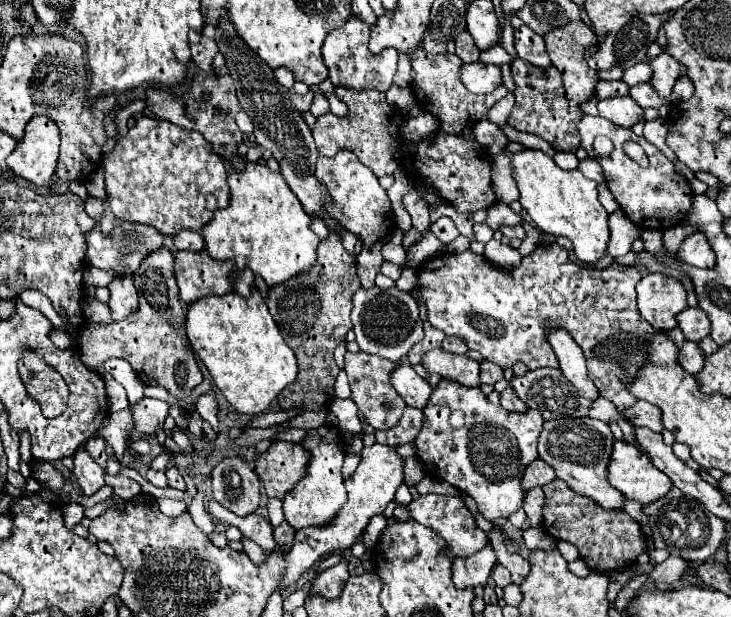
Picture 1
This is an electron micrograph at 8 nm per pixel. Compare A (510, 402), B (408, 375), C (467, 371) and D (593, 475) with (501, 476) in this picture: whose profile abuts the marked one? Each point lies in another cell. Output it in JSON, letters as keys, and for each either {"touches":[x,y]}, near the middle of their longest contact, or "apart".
{"A":{"touches":[511,411]},"B":{"touches":[427,399]},"C":{"touches":[459,382]},"D":{"touches":[537,440]}}

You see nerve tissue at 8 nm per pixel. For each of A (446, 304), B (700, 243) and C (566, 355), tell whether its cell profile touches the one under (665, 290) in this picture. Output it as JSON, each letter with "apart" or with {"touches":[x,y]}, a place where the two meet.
{"A":{"touches":[637,306]},"B":"apart","C":"apart"}

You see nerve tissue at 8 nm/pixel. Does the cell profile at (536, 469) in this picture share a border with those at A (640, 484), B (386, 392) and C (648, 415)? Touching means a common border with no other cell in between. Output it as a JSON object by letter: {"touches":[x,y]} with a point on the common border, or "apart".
{"A":"apart","B":"apart","C":"apart"}

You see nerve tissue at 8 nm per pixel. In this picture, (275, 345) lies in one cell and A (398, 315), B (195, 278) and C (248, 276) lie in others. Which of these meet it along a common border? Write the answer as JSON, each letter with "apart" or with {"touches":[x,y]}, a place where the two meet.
{"A":"apart","B":{"touches":[207,295]},"C":{"touches":[242,295]}}

